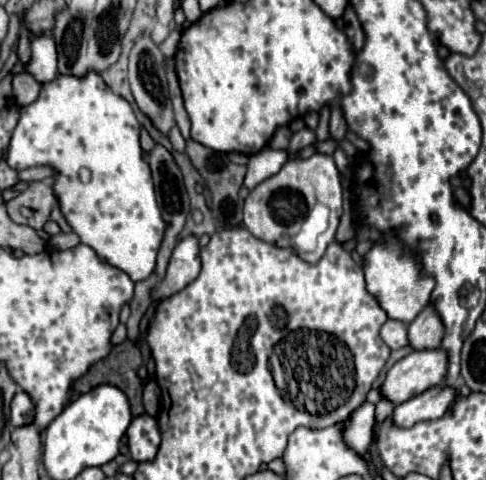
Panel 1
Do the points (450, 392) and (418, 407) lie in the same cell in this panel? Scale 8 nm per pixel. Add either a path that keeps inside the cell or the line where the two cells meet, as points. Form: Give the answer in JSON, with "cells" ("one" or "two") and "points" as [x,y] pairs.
{"cells":"one","points":[[436,407]]}

